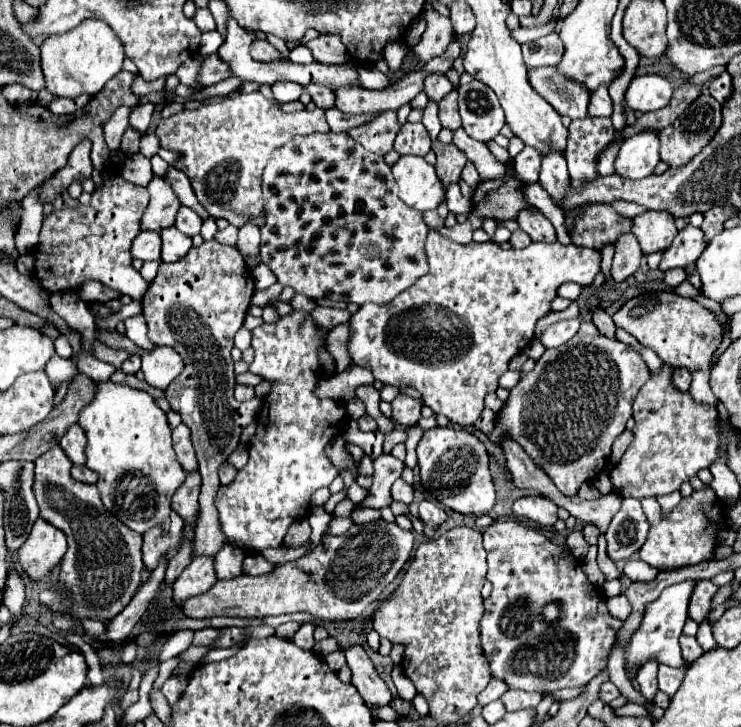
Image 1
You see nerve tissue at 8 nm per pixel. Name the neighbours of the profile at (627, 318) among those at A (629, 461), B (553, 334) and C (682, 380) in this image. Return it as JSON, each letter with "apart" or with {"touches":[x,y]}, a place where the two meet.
{"A":{"touches":[700,403]},"B":"apart","C":{"touches":[690,375]}}

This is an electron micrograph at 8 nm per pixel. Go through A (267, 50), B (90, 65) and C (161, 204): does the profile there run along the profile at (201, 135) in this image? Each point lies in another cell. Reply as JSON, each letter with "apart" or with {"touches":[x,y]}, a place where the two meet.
{"A":"apart","B":"apart","C":"apart"}

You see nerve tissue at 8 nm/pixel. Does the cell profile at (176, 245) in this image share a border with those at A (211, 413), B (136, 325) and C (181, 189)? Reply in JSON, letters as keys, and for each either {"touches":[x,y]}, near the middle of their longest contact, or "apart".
{"A":{"touches":[177,259]},"B":"apart","C":"apart"}

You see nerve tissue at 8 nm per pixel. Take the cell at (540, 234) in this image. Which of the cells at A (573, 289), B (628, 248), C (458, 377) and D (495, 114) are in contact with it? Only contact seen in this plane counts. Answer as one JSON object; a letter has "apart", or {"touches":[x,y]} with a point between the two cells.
{"A":"apart","B":"apart","C":{"touches":[543,241]},"D":"apart"}

